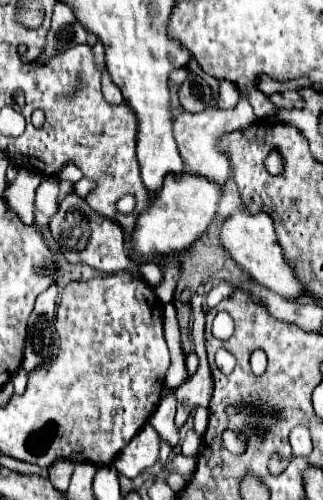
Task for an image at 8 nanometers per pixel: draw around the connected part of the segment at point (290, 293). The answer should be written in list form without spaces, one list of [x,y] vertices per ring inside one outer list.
[[[235,213],[221,225],[221,241],[227,253],[235,259],[235,263],[247,271],[255,281],[259,281],[263,287],[275,291],[283,299],[295,299],[305,293],[305,285],[299,283],[295,271],[285,263],[283,249],[277,241],[277,233],[273,227],[273,221],[267,213]]]

